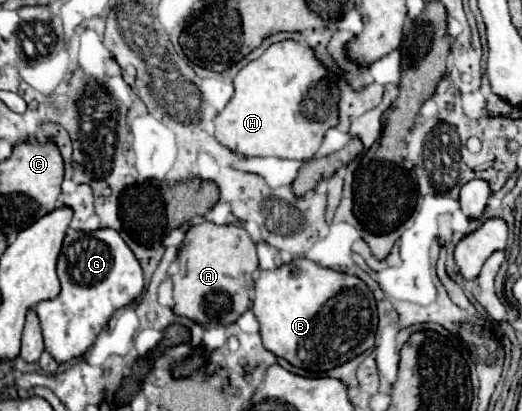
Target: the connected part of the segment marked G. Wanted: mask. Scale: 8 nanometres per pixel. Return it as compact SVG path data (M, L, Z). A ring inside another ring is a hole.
M68 229L58 257L58 279L62 285L60 295L36 305L44 348L58 365L82 357L110 317L120 307L132 305L144 289L140 263L114 229L98 229L90 233Z

